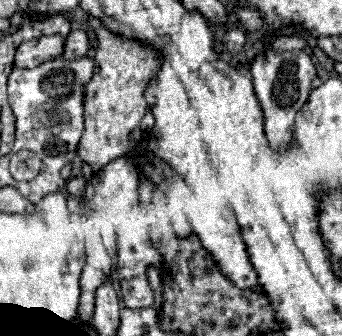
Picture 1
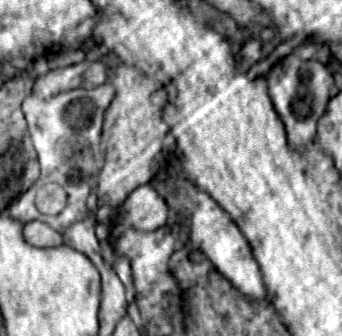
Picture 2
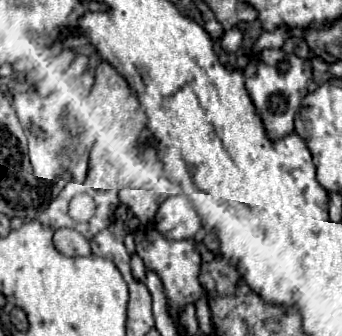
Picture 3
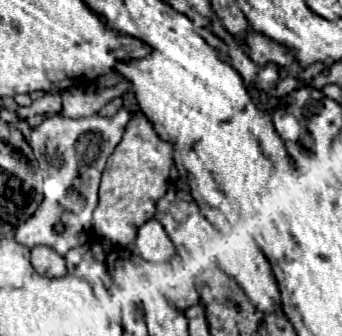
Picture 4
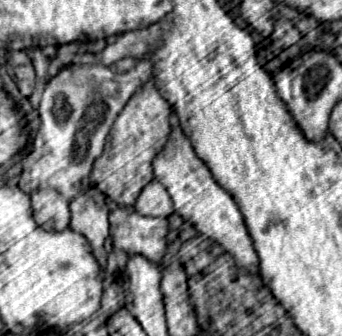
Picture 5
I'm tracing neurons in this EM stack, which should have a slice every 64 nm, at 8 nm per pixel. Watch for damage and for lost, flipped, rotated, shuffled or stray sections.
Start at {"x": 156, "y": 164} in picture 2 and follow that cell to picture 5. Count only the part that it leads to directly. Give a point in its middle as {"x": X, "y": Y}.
{"x": 122, "y": 171}

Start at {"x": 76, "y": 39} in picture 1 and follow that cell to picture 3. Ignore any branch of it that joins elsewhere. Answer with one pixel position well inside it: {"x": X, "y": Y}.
{"x": 78, "y": 66}

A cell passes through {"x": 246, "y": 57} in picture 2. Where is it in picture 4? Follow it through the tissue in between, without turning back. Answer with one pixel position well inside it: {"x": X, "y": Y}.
{"x": 265, "y": 80}

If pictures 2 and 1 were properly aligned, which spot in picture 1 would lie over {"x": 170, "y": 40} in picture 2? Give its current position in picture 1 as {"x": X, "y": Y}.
{"x": 158, "y": 18}

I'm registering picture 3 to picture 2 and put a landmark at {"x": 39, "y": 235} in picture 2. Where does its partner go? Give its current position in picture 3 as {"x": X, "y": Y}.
{"x": 68, "y": 244}

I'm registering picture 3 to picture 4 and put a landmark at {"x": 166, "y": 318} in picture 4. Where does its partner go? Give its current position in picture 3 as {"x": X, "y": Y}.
{"x": 170, "y": 307}

